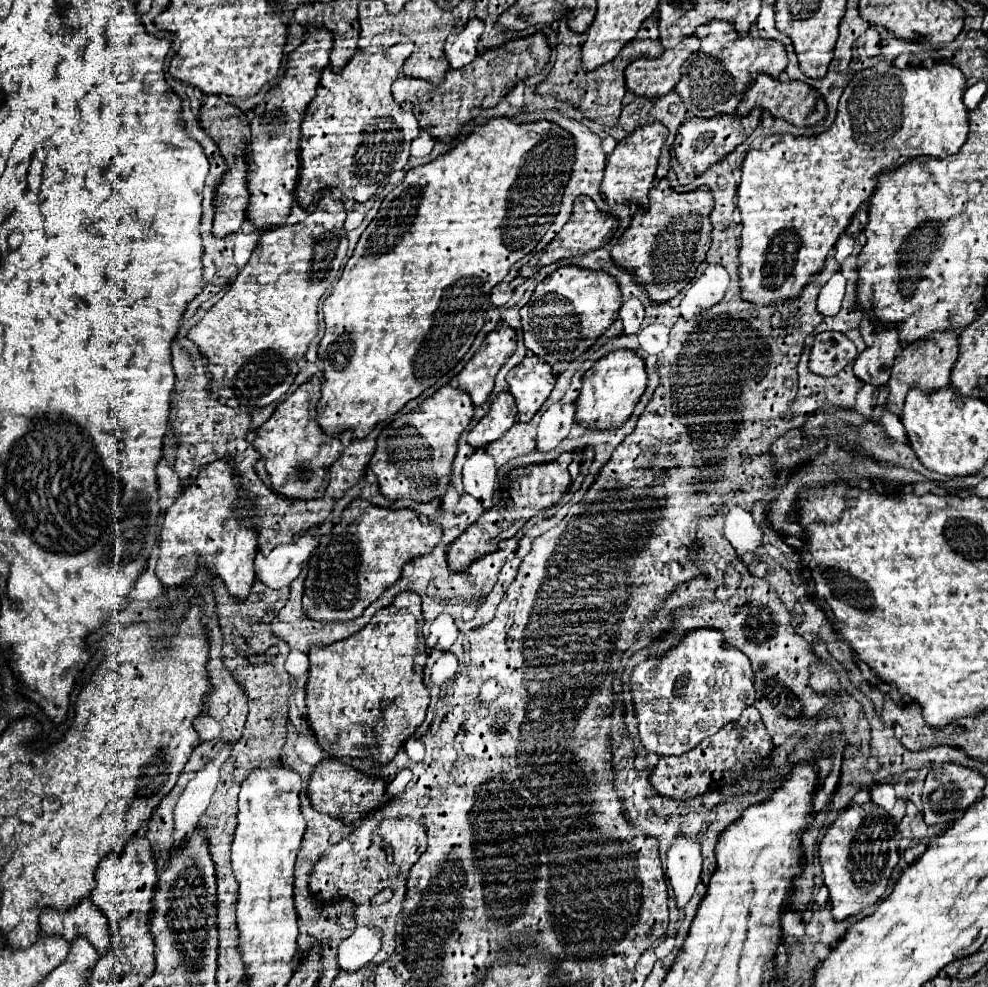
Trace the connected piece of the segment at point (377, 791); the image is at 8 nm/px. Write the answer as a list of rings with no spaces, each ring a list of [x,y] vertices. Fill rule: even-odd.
[[[324,760],[314,768],[306,792],[314,810],[336,818],[342,814],[368,814],[380,808],[386,796],[386,784],[378,778],[368,778],[366,774],[350,768],[350,764],[342,764],[338,760]]]

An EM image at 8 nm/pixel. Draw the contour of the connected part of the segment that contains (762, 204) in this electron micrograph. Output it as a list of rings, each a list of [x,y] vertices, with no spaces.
[[[878,62],[876,66],[854,74],[854,78],[850,80],[850,84],[846,86],[846,90],[844,90],[844,94],[840,98],[838,116],[836,116],[836,120],[834,120],[834,124],[832,124],[832,128],[828,132],[822,132],[818,136],[808,136],[808,138],[806,136],[790,136],[790,134],[786,134],[786,136],[774,134],[774,136],[764,138],[764,142],[760,144],[758,150],[754,150],[754,146],[752,146],[748,150],[744,162],[742,162],[742,170],[740,170],[742,178],[740,178],[740,184],[738,184],[738,210],[740,210],[740,216],[742,216],[738,276],[740,276],[742,300],[748,300],[748,302],[758,304],[758,306],[772,306],[772,304],[778,304],[778,302],[782,304],[782,302],[798,298],[802,288],[810,282],[810,276],[818,274],[824,268],[824,262],[826,262],[826,256],[828,256],[830,248],[838,242],[840,234],[850,224],[854,212],[860,208],[860,204],[868,202],[870,196],[874,194],[880,174],[892,172],[900,164],[906,164],[910,158],[916,158],[916,156],[932,156],[932,158],[942,160],[942,158],[946,158],[950,154],[956,154],[962,148],[962,144],[966,142],[966,136],[968,136],[968,112],[966,112],[966,106],[962,102],[964,90],[966,90],[964,74],[956,66],[952,66],[948,62],[938,62],[930,70],[922,68],[922,66],[908,66],[906,70],[900,70],[894,64]]]

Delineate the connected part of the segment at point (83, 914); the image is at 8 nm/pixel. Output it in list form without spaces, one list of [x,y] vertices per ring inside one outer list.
[[[82,900],[78,906],[64,912],[44,908],[40,916],[40,928],[46,934],[60,934],[60,938],[68,938],[68,944],[72,944],[76,934],[84,934],[84,938],[96,946],[100,956],[104,956],[110,946],[106,916],[92,904],[92,900]]]

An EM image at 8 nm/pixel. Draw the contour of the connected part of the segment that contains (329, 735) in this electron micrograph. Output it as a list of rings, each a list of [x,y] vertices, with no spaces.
[[[402,592],[396,596],[396,600],[388,606],[388,608],[382,608],[374,618],[372,622],[360,630],[358,634],[342,640],[342,642],[336,642],[332,646],[326,646],[326,648],[312,648],[310,650],[310,676],[308,676],[308,684],[306,684],[306,706],[308,706],[308,720],[310,720],[310,726],[318,738],[318,744],[320,748],[332,756],[332,758],[368,758],[368,760],[374,760],[376,764],[380,766],[386,766],[394,756],[396,752],[400,750],[400,746],[416,734],[418,726],[424,722],[424,716],[426,716],[426,708],[430,704],[430,692],[428,688],[424,686],[424,664],[426,664],[426,654],[424,654],[424,648],[422,648],[422,626],[424,626],[424,618],[422,618],[422,610],[420,610],[420,596],[414,594],[414,592]]]

